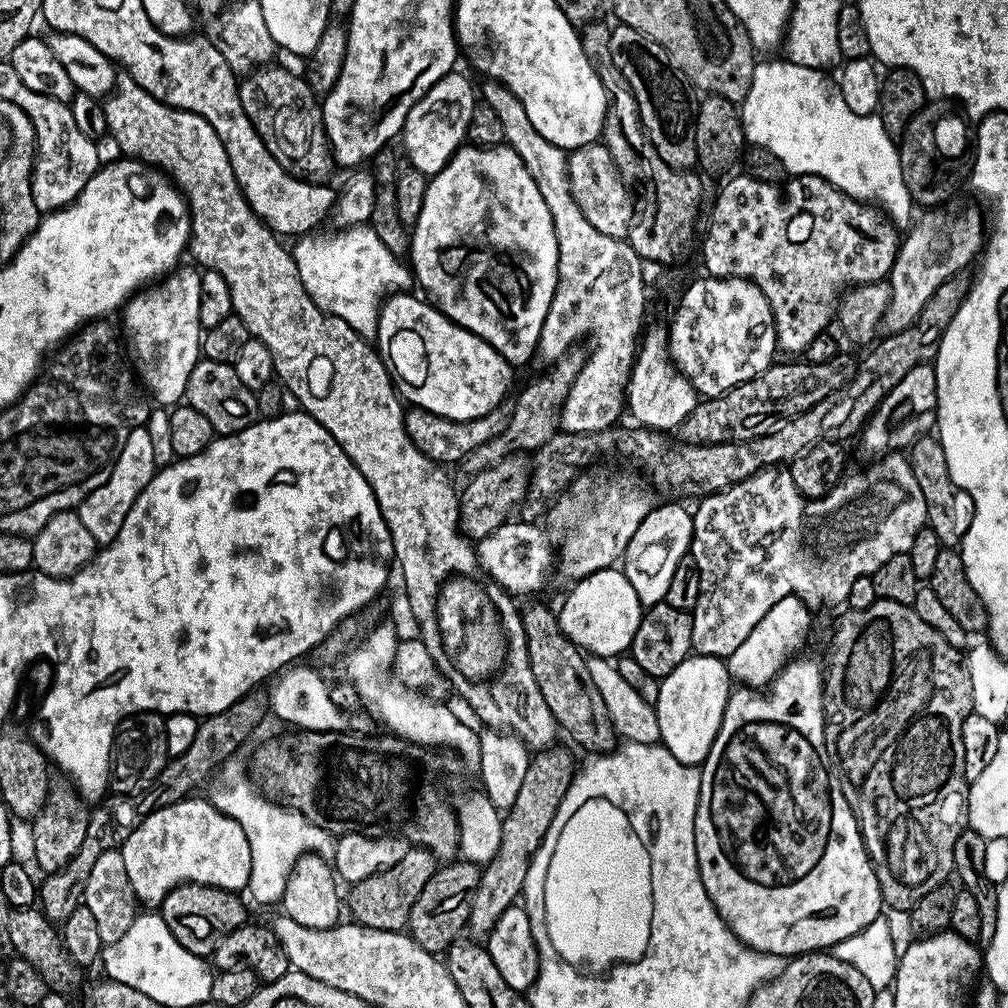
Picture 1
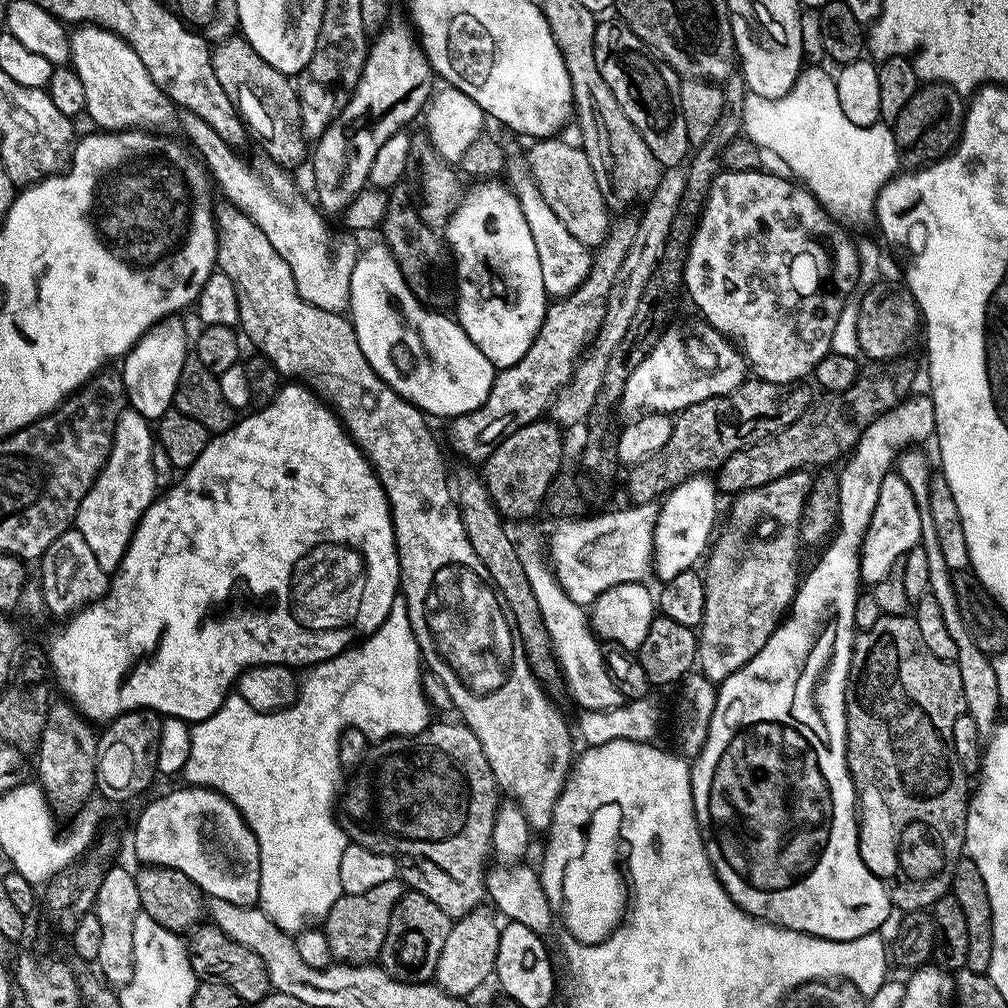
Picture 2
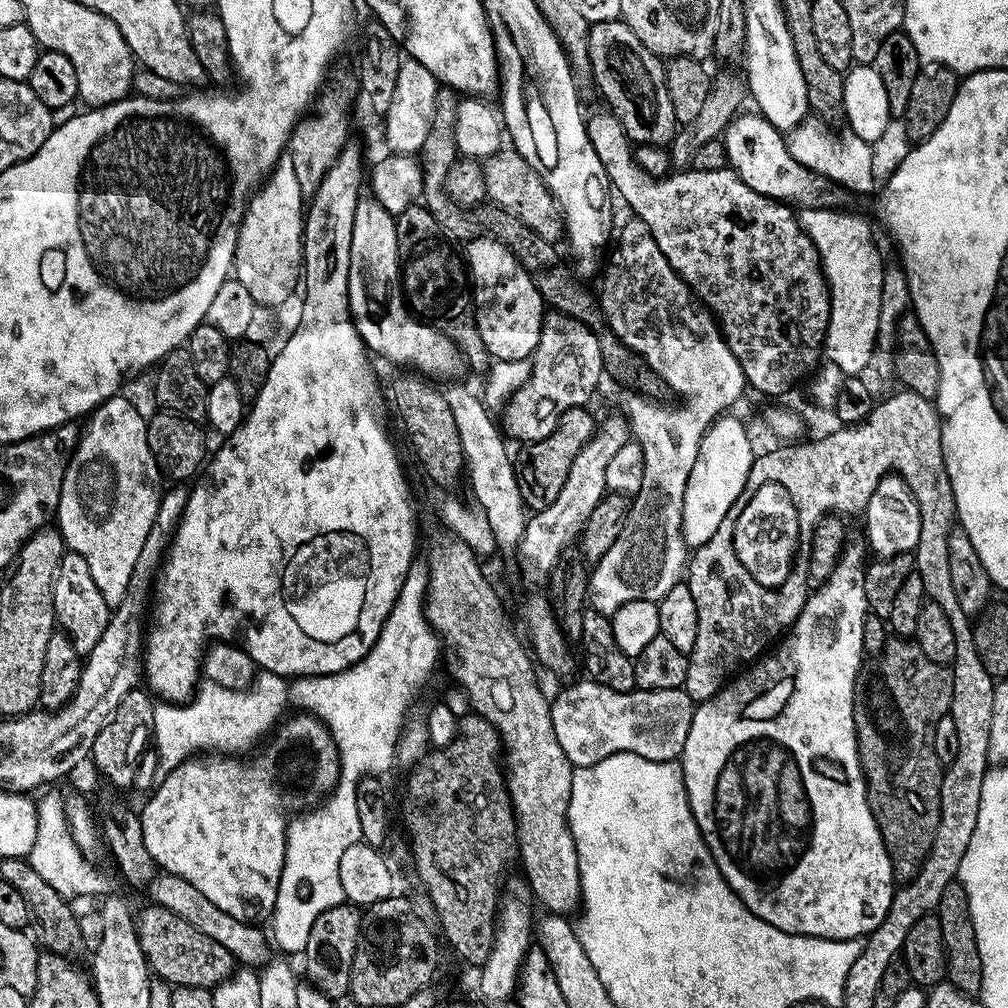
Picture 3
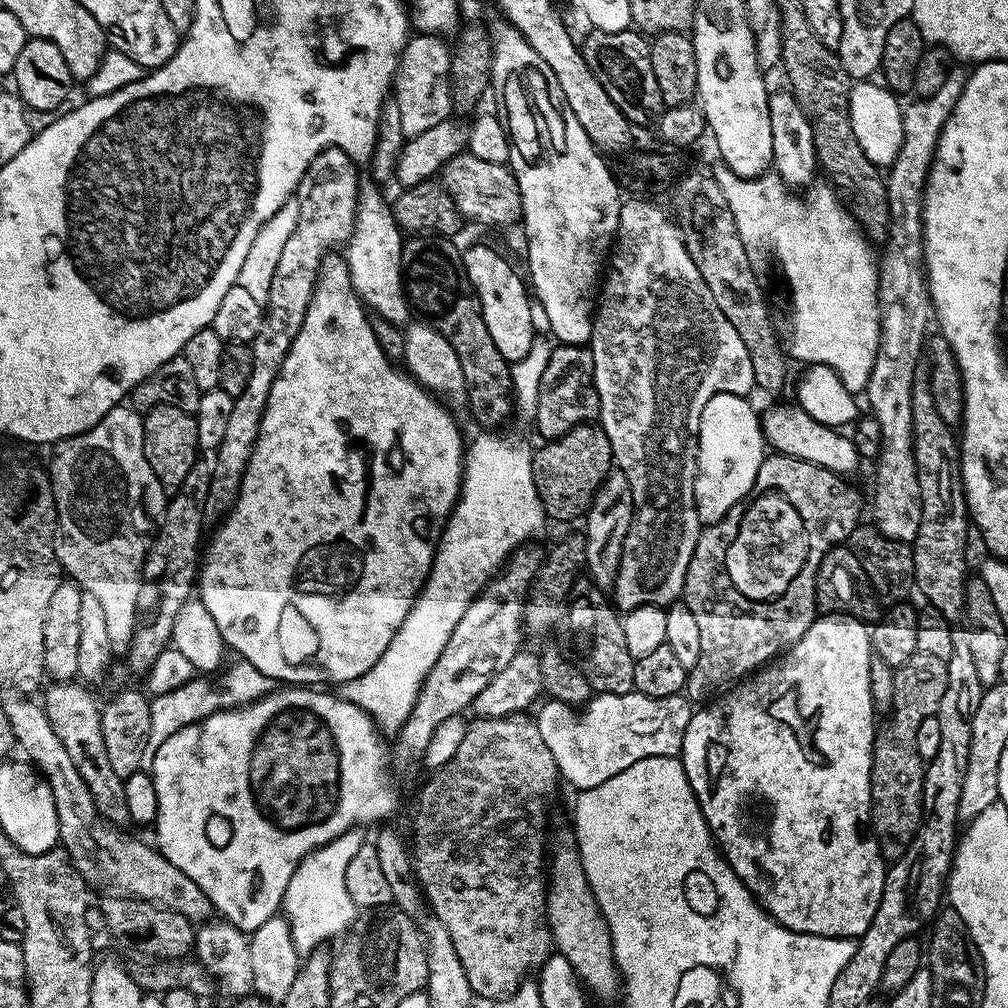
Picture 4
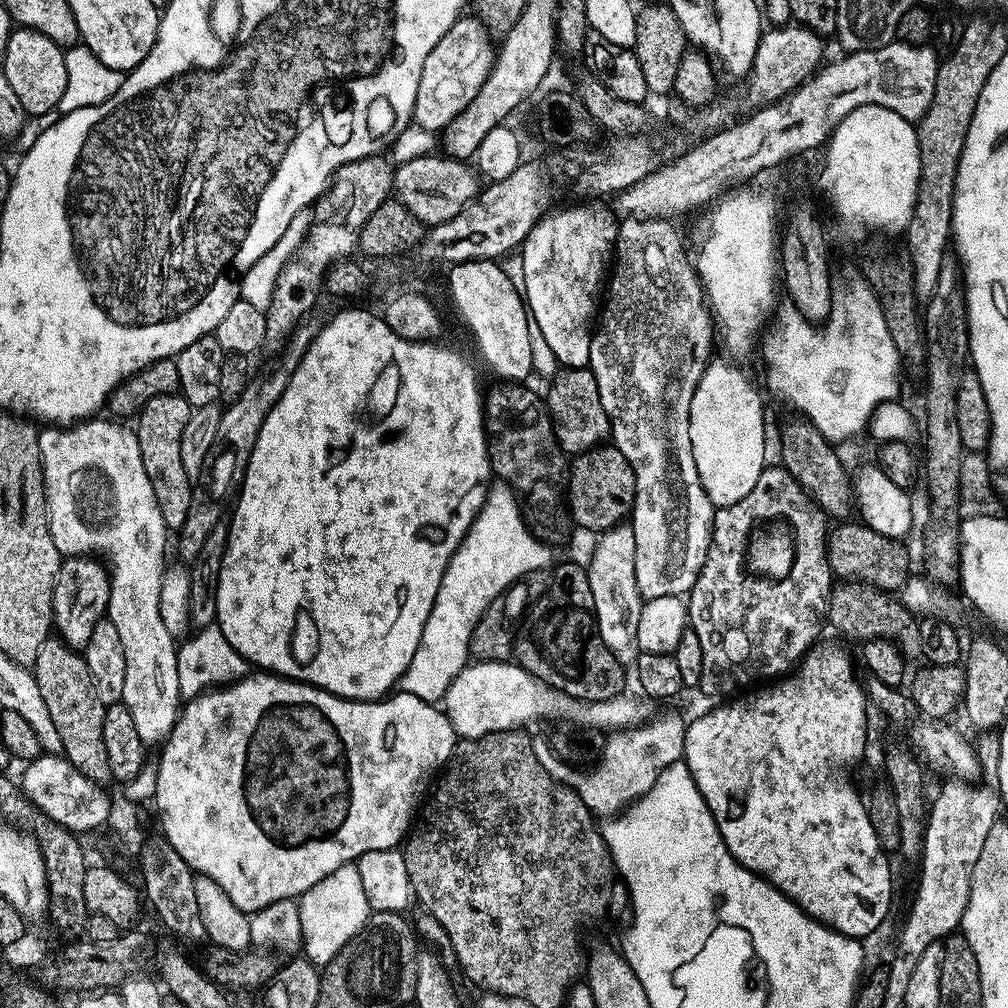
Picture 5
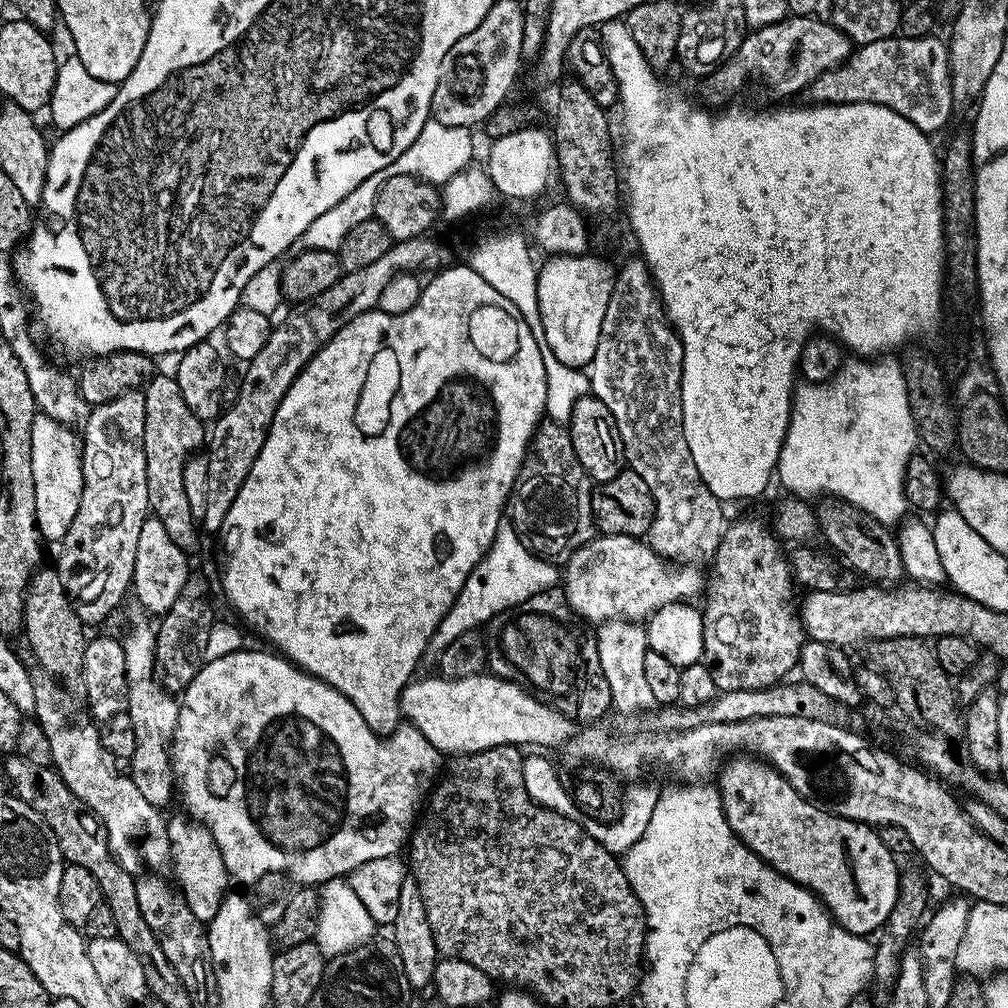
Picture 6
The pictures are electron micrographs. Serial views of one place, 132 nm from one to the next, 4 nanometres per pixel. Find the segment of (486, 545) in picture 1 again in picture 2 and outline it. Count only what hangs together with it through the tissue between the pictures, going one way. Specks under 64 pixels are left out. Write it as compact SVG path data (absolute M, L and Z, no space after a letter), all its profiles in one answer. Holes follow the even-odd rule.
M655 503L627 507L590 520L568 518L558 523L552 536L552 550L550 546L550 564L562 590L574 602L590 606L614 586L638 584L653 575L652 543L660 509Z

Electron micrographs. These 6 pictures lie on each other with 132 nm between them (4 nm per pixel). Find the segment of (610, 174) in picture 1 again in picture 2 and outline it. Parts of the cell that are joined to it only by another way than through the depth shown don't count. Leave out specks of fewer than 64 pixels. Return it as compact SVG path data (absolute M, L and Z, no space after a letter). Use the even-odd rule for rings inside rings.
M540 138L528 152L526 167L534 178L536 189L542 194L546 206L564 220L566 230L578 238L589 250L600 247L608 236L610 219L608 220L609 201L604 199L602 190L598 190L598 182L594 178L594 170L590 166L590 158L586 158L583 147L575 143L567 144L561 138Z

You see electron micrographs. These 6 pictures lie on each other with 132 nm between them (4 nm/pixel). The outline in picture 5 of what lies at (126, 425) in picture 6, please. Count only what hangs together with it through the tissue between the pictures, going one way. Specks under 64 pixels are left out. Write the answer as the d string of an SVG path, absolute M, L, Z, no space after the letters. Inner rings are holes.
M92 556L61 559L52 591L52 622L55 635L66 647L82 650L90 642L94 626L108 610L109 583L109 569L99 559Z

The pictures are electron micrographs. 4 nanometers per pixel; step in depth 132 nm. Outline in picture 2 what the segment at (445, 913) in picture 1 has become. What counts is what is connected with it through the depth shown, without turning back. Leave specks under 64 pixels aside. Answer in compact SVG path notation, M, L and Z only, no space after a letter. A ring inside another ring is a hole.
M405 891L398 905L398 915L390 918L388 933L378 957L379 963L395 980L406 980L409 984L431 981L436 974L438 954L442 954L446 934L450 934L453 923L453 917L438 910L438 906L434 906L426 894Z

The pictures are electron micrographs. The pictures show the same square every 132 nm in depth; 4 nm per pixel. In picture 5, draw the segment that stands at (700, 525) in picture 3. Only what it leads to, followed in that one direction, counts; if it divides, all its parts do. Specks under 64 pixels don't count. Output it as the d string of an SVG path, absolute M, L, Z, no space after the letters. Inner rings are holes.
M719 358L713 359L705 368L694 398L690 402L690 446L694 450L694 462L698 466L698 478L716 508L725 508L734 502L742 502L754 482L764 473L764 404L760 392L752 385L752 380L740 368L723 364Z

